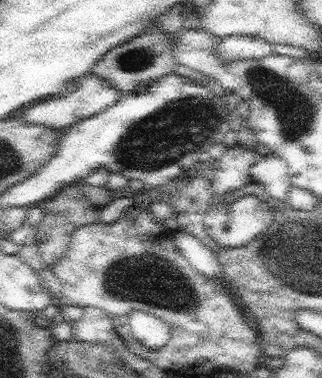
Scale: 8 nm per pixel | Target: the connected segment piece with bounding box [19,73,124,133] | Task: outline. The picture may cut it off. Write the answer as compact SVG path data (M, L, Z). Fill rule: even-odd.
M92 73L81 77L77 86L78 88L74 92L66 91L60 96L40 101L28 108L24 108L19 115L28 124L44 124L60 133L62 129L68 128L72 124L79 124L82 120L111 108L124 94L123 92L118 92L108 82Z

